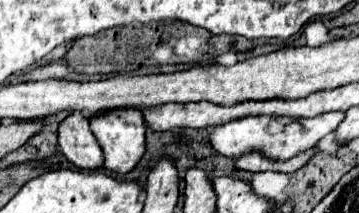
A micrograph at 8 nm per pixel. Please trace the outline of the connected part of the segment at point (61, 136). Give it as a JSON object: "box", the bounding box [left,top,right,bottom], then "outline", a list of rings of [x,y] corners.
{"box":[58,112,104,170],"outline":[[[72,112],[58,130],[58,150],[78,168],[96,170],[102,168],[104,156],[98,146],[88,120],[80,112]]]}

